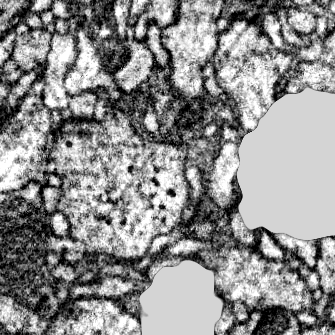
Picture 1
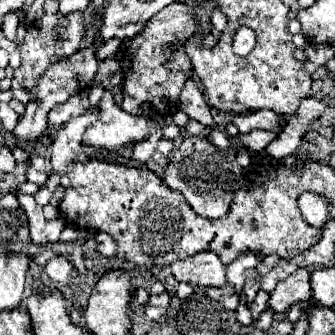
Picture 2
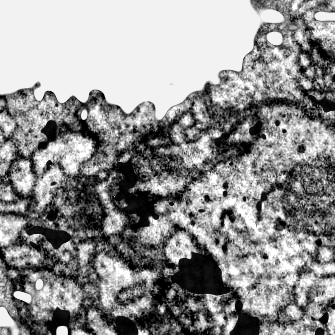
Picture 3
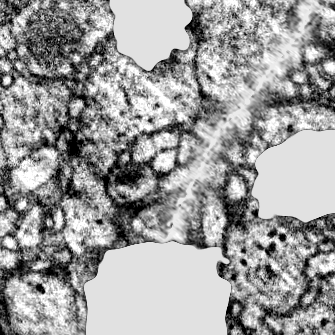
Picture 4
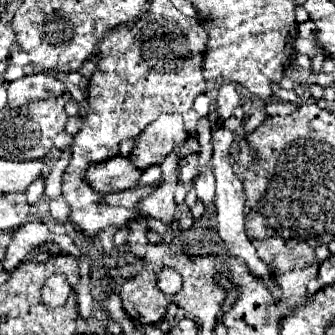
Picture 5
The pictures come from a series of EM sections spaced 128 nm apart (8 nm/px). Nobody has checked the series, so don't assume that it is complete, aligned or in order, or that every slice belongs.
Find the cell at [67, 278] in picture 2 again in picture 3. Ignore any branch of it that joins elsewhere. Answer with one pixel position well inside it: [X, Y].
[21, 256]

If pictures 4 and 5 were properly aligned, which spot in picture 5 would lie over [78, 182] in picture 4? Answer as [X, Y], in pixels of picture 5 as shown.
[83, 175]

